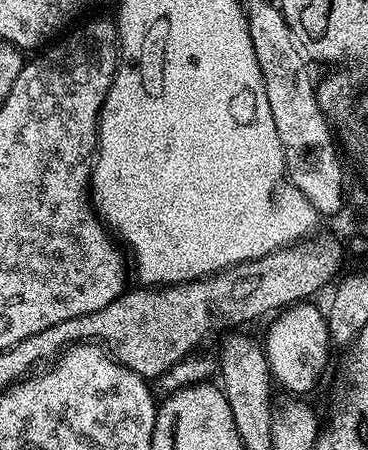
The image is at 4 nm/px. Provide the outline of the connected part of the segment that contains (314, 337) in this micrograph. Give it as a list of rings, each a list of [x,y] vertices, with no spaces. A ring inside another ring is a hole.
[[[295,303],[279,312],[273,318],[266,333],[264,348],[266,361],[275,382],[278,381],[292,393],[306,393],[322,377],[326,360],[330,357],[330,326],[326,324],[323,310],[314,303]]]

